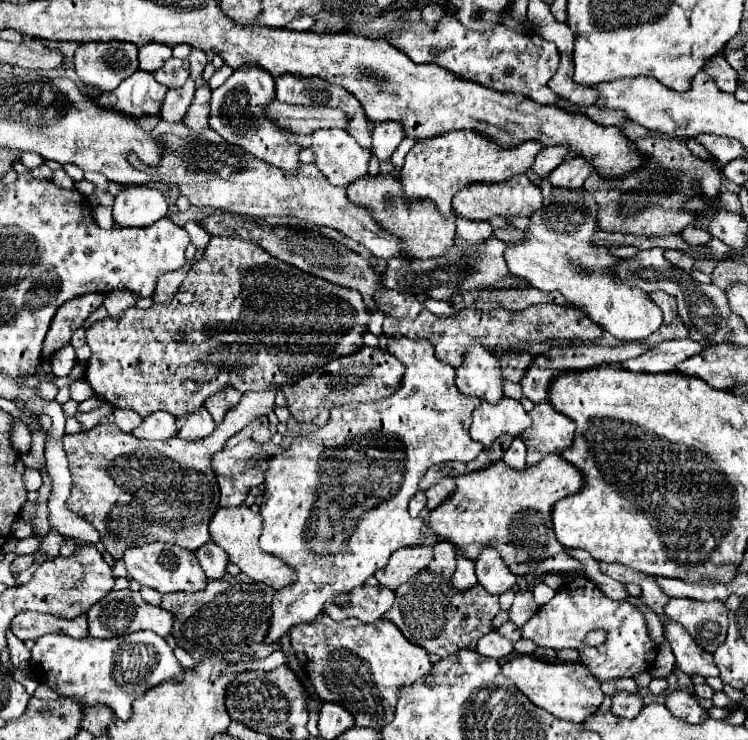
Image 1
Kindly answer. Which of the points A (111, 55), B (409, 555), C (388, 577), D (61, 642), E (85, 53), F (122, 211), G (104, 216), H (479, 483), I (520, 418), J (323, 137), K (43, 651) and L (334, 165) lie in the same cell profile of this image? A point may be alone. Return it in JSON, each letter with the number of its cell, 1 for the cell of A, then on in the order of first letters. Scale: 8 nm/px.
{"A":1,"B":2,"C":2,"D":3,"E":1,"F":4,"G":5,"H":6,"I":7,"J":8,"K":3,"L":8}

